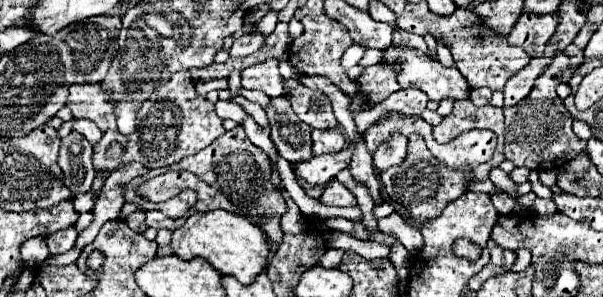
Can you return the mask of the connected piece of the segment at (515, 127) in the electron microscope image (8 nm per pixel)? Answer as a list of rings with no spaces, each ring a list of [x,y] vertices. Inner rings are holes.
[[[563,50],[555,52],[551,64],[535,80],[529,96],[511,108],[505,108],[505,158],[515,166],[525,166],[539,172],[557,170],[585,150],[585,142],[573,134],[573,116],[555,92],[555,88],[561,84],[563,70],[567,68],[569,56]]]

